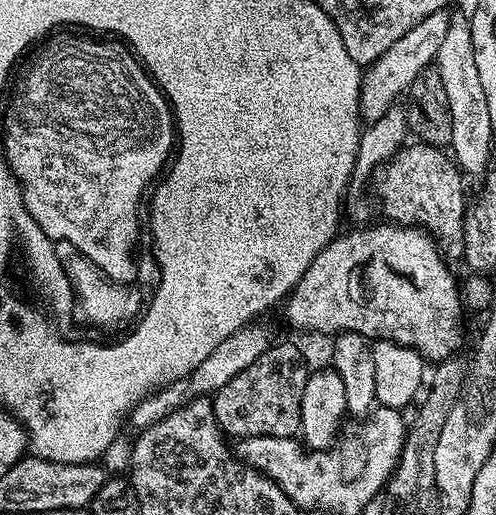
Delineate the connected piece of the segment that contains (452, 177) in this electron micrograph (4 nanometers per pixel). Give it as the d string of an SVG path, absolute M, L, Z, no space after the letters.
M420 142L411 144L404 145L372 174L371 192L373 188L380 213L382 210L390 223L415 225L442 241L461 239L467 196L465 200L460 169L444 149Z

